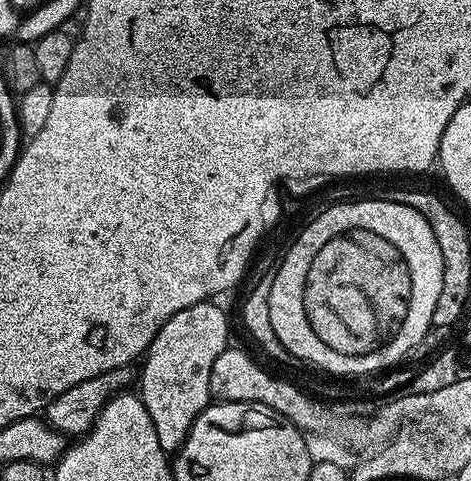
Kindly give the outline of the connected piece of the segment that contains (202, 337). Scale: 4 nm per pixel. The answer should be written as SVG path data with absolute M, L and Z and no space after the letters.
M208 299L185 311L177 311L157 331L141 358L143 370L137 373L137 396L145 403L149 419L157 430L157 443L168 455L174 454L185 443L197 415L212 404L209 375L213 363L229 347L227 341L227 313L221 306Z

